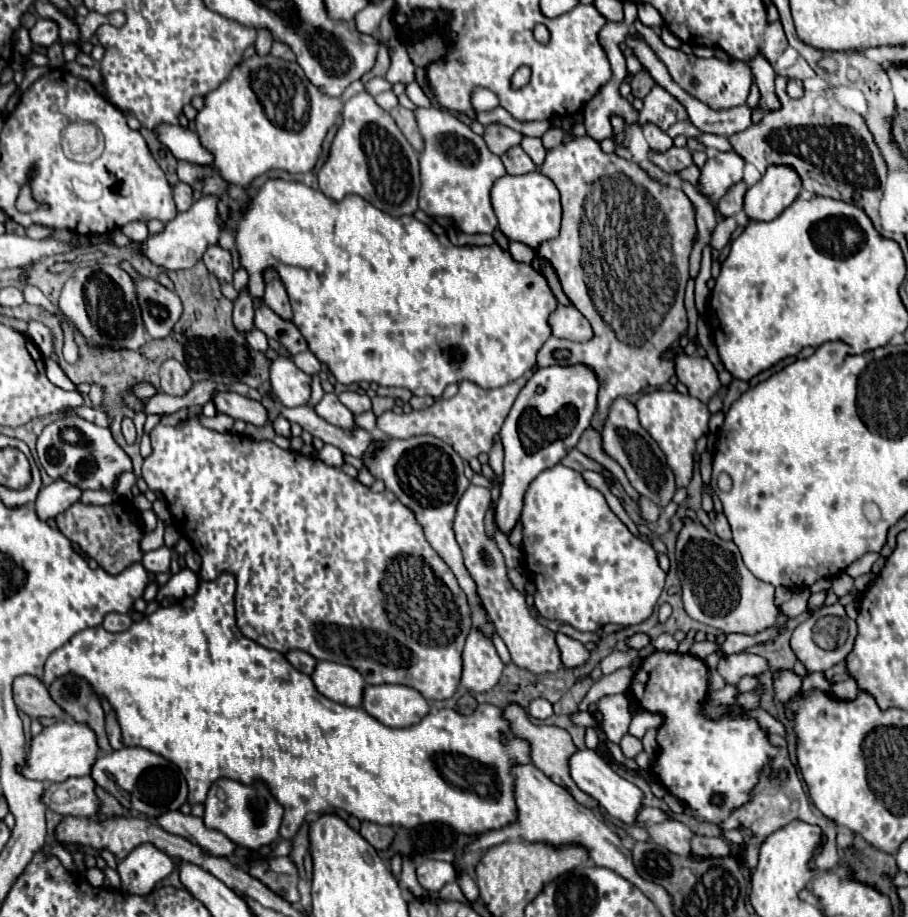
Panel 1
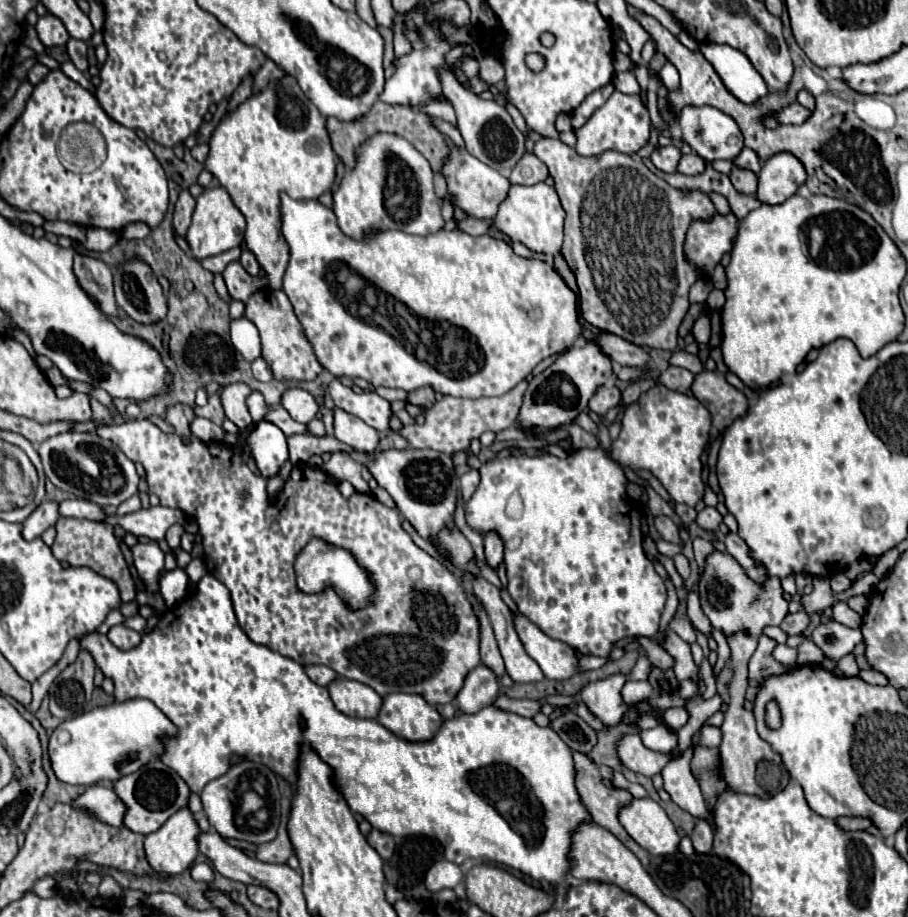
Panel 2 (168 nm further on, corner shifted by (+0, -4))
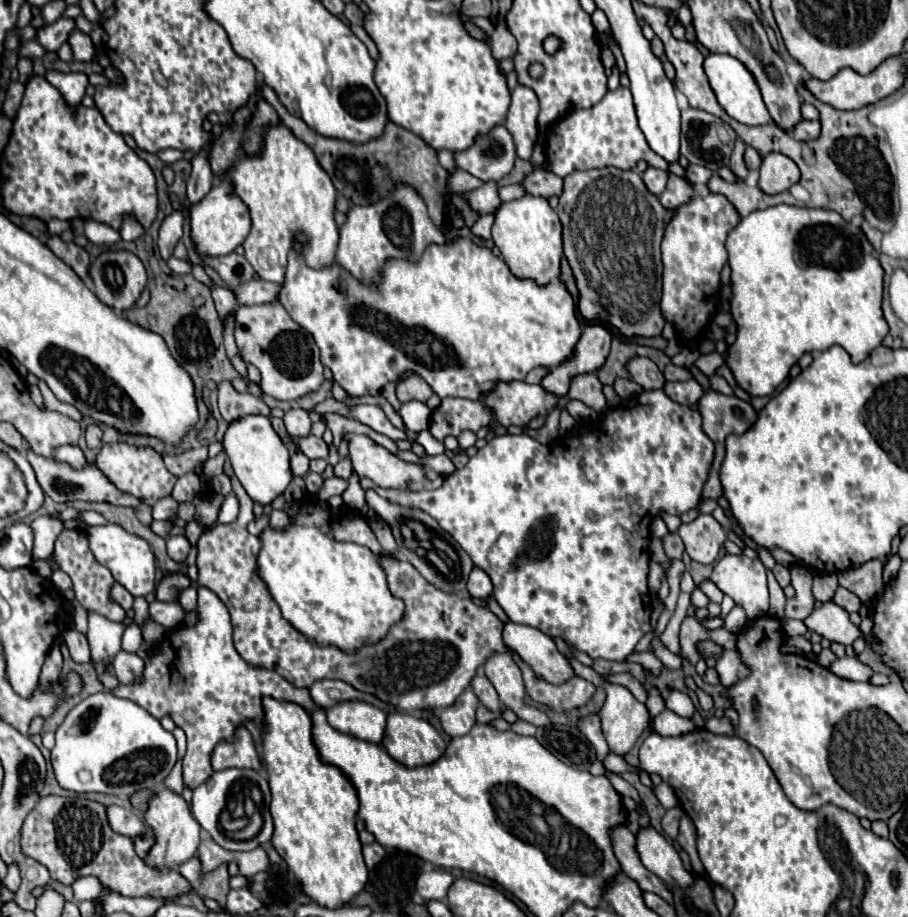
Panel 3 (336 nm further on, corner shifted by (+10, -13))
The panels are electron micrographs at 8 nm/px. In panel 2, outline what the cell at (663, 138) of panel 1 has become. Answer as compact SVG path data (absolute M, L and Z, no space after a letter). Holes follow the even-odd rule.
M668 145L668 147L654 149L654 153L652 153L650 159L656 165L656 169L660 169L664 173L676 173L676 167L678 167L680 157L682 157L680 149L674 147L674 145Z

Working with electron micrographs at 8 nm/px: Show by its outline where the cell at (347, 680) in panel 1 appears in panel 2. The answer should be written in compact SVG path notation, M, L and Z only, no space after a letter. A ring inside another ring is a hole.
M336 679L328 685L336 709L348 717L376 719L382 707L382 697L368 685L352 679Z

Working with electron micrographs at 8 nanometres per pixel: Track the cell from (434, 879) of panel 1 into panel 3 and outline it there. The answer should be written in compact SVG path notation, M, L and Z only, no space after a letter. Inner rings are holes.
M446 870L422 872L416 880L416 890L424 900L444 900L454 878Z

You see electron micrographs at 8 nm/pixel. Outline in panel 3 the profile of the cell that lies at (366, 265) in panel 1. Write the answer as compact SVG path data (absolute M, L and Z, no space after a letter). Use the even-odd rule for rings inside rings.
M302 232L294 234L294 248L288 254L288 270L278 294L278 300L282 302L282 306L286 308L286 312L290 314L290 318L300 324L308 334L312 334L316 346L320 348L320 360L324 366L328 366L334 374L334 382L338 382L348 394L354 396L366 396L366 394L378 394L382 392L382 388L388 382L398 382L406 372L420 376L428 382L428 386L434 390L434 394L438 394L440 398L452 396L452 398L466 398L466 400L480 400L484 394L488 394L498 382L514 382L514 380L524 380L526 374L532 368L544 366L544 368L556 368L558 364L562 364L562 360L568 360L574 352L574 346L580 338L580 320L576 316L576 306L572 296L568 294L568 290L564 288L562 282L550 282L544 286L538 286L532 278L516 278L510 268L506 266L506 262L502 258L496 258L492 254L490 248L482 248L478 244L474 244L470 238L458 238L452 242L444 242L444 244L430 244L424 254L420 256L420 260L412 262L412 260L400 260L400 258L390 258L386 260L384 268L380 270L380 282L376 284L368 284L362 282L358 278L354 278L348 270L344 270L338 262L334 262L332 266L326 268L310 268L304 262L304 254L298 246L306 244L308 236Z

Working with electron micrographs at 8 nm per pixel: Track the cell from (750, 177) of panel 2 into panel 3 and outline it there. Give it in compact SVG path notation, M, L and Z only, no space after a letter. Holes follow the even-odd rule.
M736 142L736 148L734 148L734 154L732 154L732 160L730 160L730 170L736 174L736 178L740 180L746 180L748 178L748 170L744 166L744 144L742 142Z

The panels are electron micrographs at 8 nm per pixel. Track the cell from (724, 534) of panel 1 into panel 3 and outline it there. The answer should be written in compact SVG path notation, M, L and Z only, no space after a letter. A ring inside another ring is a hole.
M726 554L716 562L710 580L746 612L748 620L768 614L766 568L758 558Z

